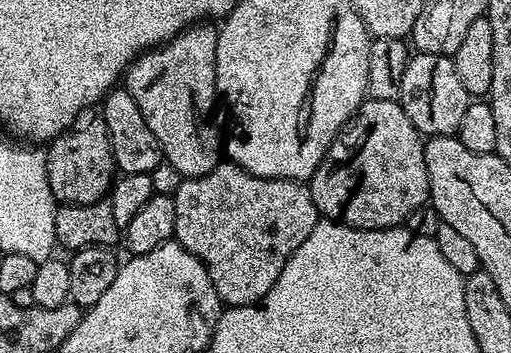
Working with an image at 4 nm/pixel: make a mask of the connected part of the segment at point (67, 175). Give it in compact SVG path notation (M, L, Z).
M96 118L89 124L83 124L63 132L46 148L46 174L50 190L61 205L93 204L105 199L111 193L112 185L118 176L110 146L110 134L103 119Z

